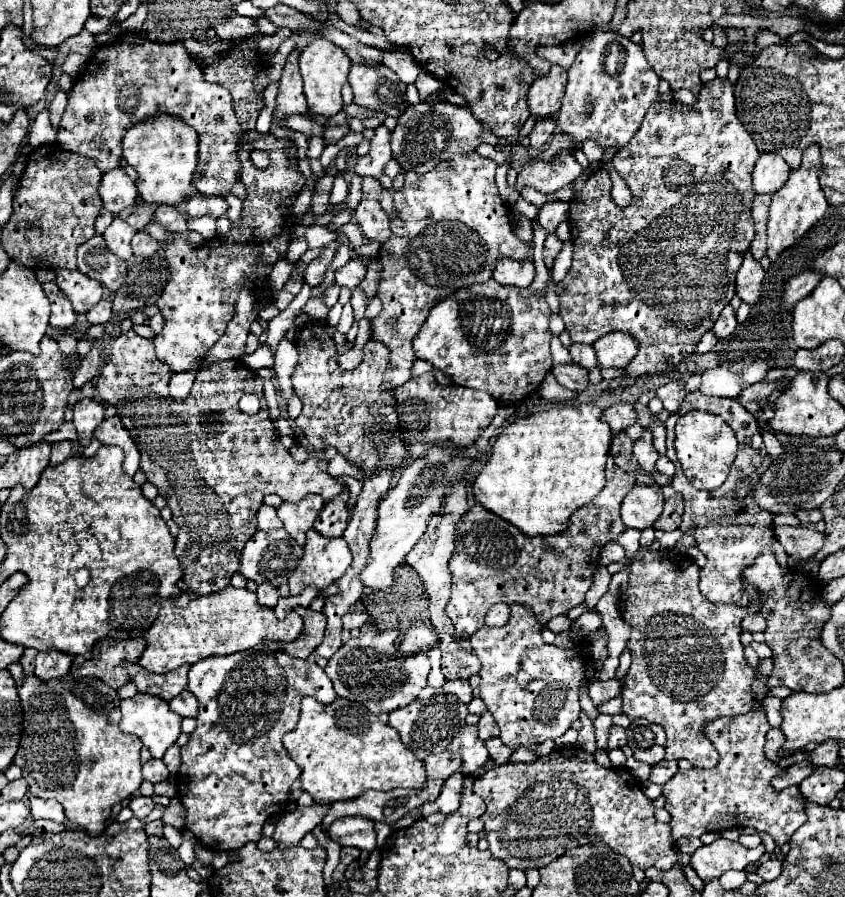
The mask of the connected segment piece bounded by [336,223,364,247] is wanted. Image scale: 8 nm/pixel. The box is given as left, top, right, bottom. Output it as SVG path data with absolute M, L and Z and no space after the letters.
M348 223L348 225L342 225L336 232L344 233L348 239L352 239L352 245L354 247L358 247L358 245L362 245L362 231L360 231L360 227L356 227L356 223Z

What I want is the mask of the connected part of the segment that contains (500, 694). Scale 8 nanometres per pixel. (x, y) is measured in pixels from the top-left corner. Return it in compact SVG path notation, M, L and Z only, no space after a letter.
M512 605L510 609L512 613L510 613L508 625L482 627L470 639L470 645L482 663L482 669L478 673L482 677L482 683L478 687L480 697L500 727L502 743L510 747L512 751L516 751L518 747L536 747L544 743L546 739L558 739L572 725L572 721L578 719L582 711L578 703L578 685L586 677L590 659L586 659L586 651L588 651L586 645L574 645L570 649L560 649L560 647L544 643L540 635L542 625L534 619L528 607Z

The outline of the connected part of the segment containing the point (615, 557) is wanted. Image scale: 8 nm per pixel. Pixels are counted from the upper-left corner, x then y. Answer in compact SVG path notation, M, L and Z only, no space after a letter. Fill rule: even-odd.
M606 543L602 547L602 553L600 553L600 565L608 567L610 563L616 563L624 559L624 549L618 545L618 543Z

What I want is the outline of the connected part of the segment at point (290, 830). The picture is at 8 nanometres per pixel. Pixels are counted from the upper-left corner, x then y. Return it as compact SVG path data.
M312 805L312 807L298 807L294 813L288 813L278 819L276 831L272 839L276 841L278 849L288 849L300 845L302 837L318 827L328 813L330 805Z

